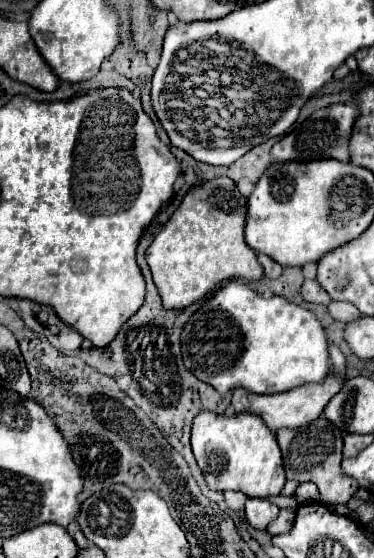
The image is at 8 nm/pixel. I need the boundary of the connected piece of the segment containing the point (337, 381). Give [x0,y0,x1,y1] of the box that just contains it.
[232,369,344,431]

